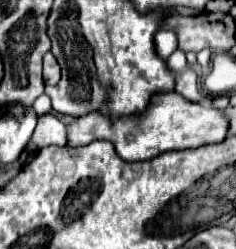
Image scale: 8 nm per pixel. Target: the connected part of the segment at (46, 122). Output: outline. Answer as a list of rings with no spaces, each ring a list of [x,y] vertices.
[[[41,115],[37,129],[27,145],[27,150],[36,152],[47,145],[65,145],[67,143],[67,125],[63,125],[55,115]]]

